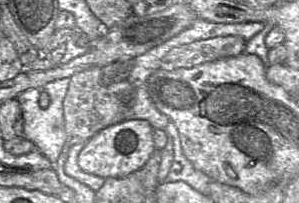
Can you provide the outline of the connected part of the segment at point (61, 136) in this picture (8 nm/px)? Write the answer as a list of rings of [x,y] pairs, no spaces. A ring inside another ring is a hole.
[[[69,77],[55,79],[39,87],[28,88],[16,97],[19,102],[23,117],[24,137],[31,141],[51,163],[55,163],[66,143],[64,130],[63,99],[70,82]],[[42,93],[49,97],[49,104],[46,108],[40,107],[39,99]]]

